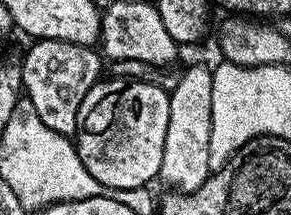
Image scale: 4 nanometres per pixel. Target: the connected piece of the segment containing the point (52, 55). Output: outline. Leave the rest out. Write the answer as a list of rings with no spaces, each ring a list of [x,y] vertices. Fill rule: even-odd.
[[[38,39],[30,44],[25,60],[20,60],[19,63],[24,94],[31,101],[35,113],[39,113],[39,121],[43,121],[43,125],[47,125],[47,129],[55,129],[55,133],[60,135],[76,136],[79,105],[83,105],[83,97],[87,97],[87,93],[103,75],[102,56],[93,47],[75,45],[71,41],[62,39]]]

